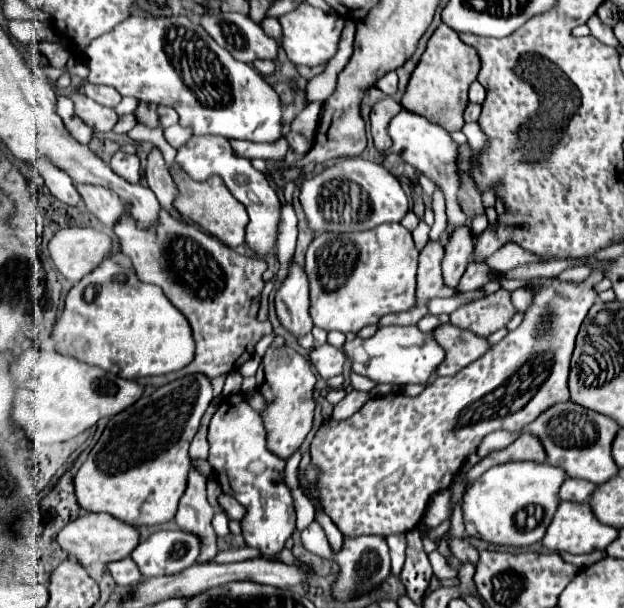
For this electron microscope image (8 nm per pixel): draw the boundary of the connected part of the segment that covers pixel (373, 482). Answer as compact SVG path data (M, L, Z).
M593 270L589 274L587 280L583 282L563 282L559 278L531 278L531 280L505 280L501 286L505 290L519 290L519 288L529 288L533 292L533 300L529 304L529 308L525 310L523 322L519 324L517 330L509 332L501 342L497 342L495 346L491 346L491 350L487 350L477 362L471 362L469 366L465 366L459 374L455 376L447 376L447 378L435 378L433 384L429 384L421 394L417 396L407 396L407 394L385 394L385 396L375 396L369 398L369 402L355 412L351 418L347 420L325 420L321 424L321 428L317 430L315 438L311 440L309 446L309 454L311 454L311 464L319 470L317 476L317 492L319 492L319 500L323 510L327 512L327 516L337 524L337 528L343 532L343 536L359 536L359 534L381 534L381 536L389 536L389 534L401 534L407 532L411 528L415 528L423 514L425 508L429 504L429 498L439 492L439 490L447 490L453 482L453 476L457 474L457 470L461 468L461 464L465 462L465 458L469 454L473 454L477 450L477 442L481 442L483 434L489 434L493 430L519 430L519 426L525 426L529 422L533 422L533 418L537 418L537 414L541 414L541 410L547 410L549 406L553 406L553 402L563 402L569 398L569 390L567 390L567 376L569 376L569 360L573 354L573 346L575 346L575 336L579 332L579 326L583 324L589 308L595 304L595 300L599 298L595 284L601 282L605 276L601 270Z

